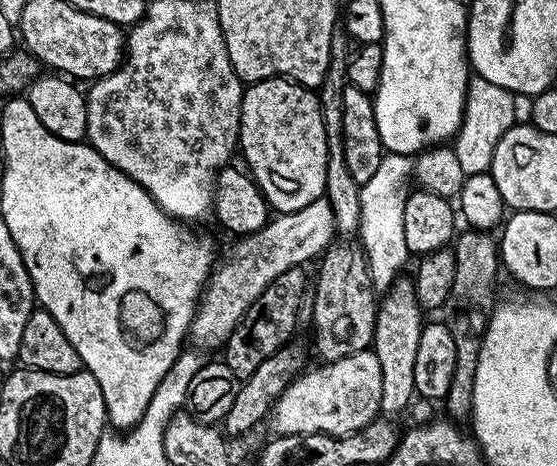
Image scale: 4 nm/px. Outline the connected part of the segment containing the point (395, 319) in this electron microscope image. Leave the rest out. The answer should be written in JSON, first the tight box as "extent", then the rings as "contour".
{"extent":[370,275,426,415],"contour":[[[401,275],[387,289],[376,311],[376,326],[370,346],[382,366],[382,399],[380,413],[396,415],[417,396],[414,387],[414,358],[418,355],[418,339],[426,324],[425,310],[421,309],[416,294],[416,282],[411,276]]]}

